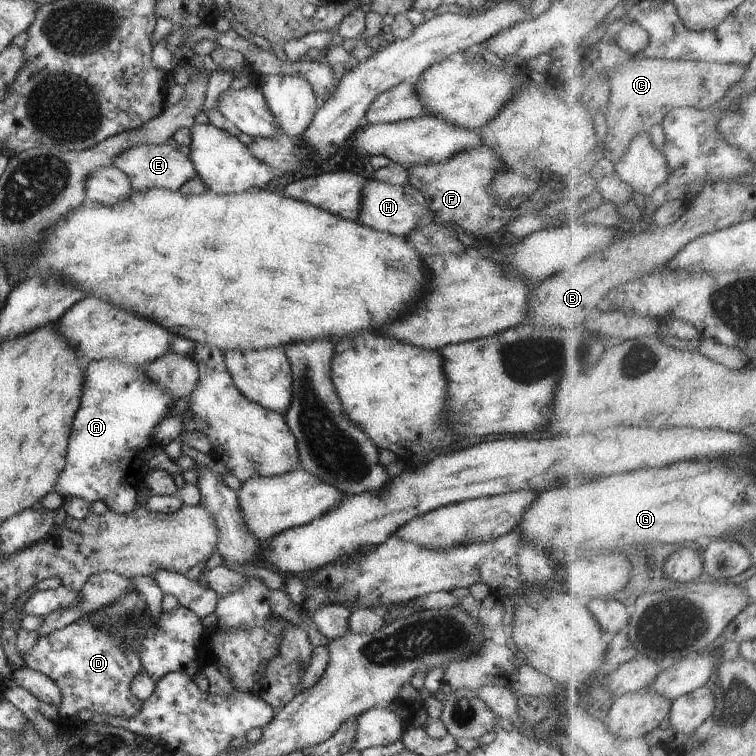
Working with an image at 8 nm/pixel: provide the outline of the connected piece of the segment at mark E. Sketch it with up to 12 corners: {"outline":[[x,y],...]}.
{"outline":[[167,143],[134,145],[111,164],[134,191],[179,190],[197,175]]}

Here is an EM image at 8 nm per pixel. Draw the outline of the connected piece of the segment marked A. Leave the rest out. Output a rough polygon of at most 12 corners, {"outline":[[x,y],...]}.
{"outline":[[84,366],[54,491],[140,506],[137,451],[175,400],[142,368]]}

